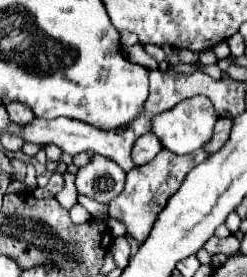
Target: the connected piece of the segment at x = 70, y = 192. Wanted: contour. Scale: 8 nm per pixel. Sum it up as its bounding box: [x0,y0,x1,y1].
[55,172,77,210]

